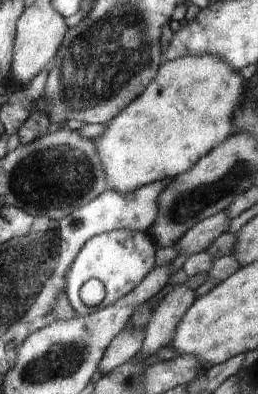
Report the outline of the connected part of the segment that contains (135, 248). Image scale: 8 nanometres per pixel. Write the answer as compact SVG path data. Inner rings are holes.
M117 229L99 234L95 239L91 238L91 243L79 251L78 257L71 263L71 269L67 271L66 295L70 300L70 305L79 313L79 316L91 315L98 309L105 309L123 299L141 285L143 277L153 269L155 265L155 247L153 243L139 231L131 229ZM87 281L99 281L103 283L107 295L99 303L99 307L91 309L83 305L79 299L79 289Z

